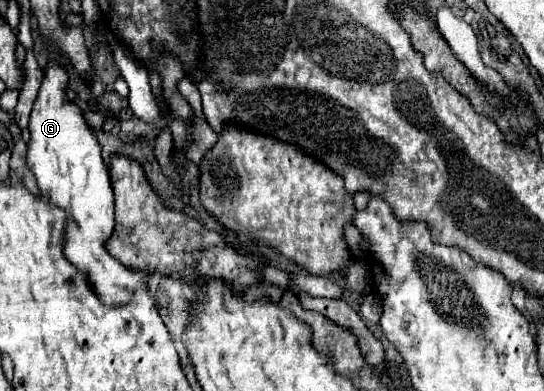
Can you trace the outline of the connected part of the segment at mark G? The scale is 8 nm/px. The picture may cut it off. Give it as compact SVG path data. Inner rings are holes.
M48 62L38 96L32 106L30 124L28 124L28 130L30 130L28 166L32 168L38 188L48 198L48 202L54 202L66 210L68 228L66 228L64 250L66 250L66 256L70 258L70 262L86 274L86 278L90 280L90 284L94 286L94 290L98 292L102 302L106 302L106 306L126 304L130 300L130 294L134 292L134 288L142 282L148 282L148 278L144 278L144 272L126 268L124 264L120 264L106 252L104 240L110 236L110 230L114 230L114 194L112 194L112 186L110 186L110 174L100 156L100 144L96 140L96 134L86 124L82 110L74 102L68 100L66 88L68 88L68 70L64 66L60 66L58 62Z

